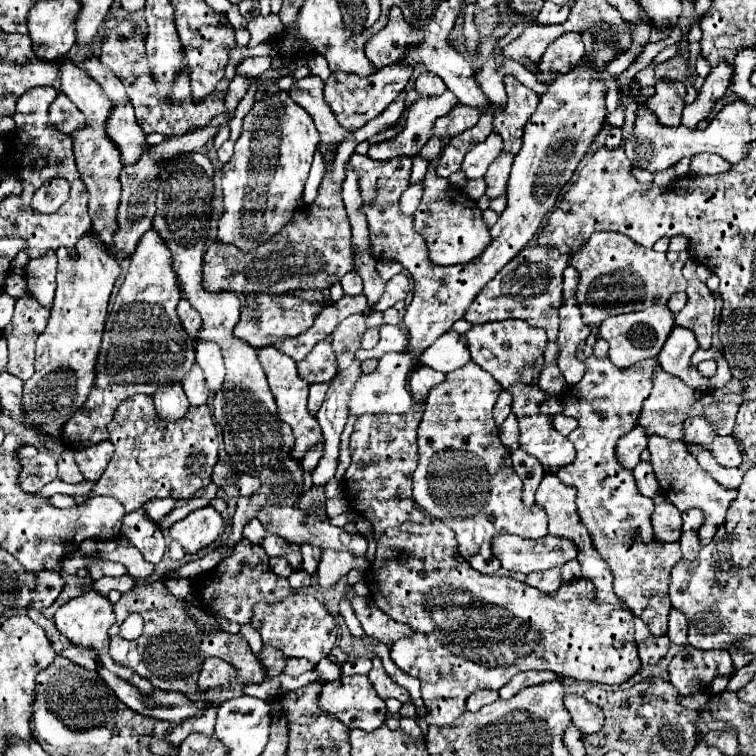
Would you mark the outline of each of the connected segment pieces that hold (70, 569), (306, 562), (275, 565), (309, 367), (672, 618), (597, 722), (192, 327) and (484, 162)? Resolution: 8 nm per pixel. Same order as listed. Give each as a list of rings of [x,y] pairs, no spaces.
[[[65,557],[63,559],[63,571],[75,575],[79,569],[85,569],[87,561],[83,557]]]
[[[303,545],[301,553],[303,553],[303,571],[307,571],[307,573],[313,575],[317,571],[317,565],[319,565],[321,549],[311,547],[311,545]]]
[[[273,557],[273,559],[269,561],[269,565],[271,565],[273,573],[277,573],[277,575],[281,575],[281,577],[289,577],[289,575],[293,573],[293,567],[289,567],[289,561],[287,561],[287,559]]]
[[[331,335],[319,341],[313,351],[297,363],[297,371],[307,383],[329,383],[333,375],[337,375],[337,359],[333,355]]]
[[[673,609],[669,613],[669,631],[667,631],[667,637],[675,645],[687,645],[687,619],[677,609]]]
[[[565,695],[565,707],[571,713],[571,721],[583,731],[583,735],[601,731],[605,717],[599,705],[579,695]]]
[[[181,299],[179,305],[177,305],[177,313],[179,313],[179,319],[187,331],[187,335],[197,341],[197,333],[201,331],[201,315],[197,315],[197,311],[193,311],[191,303]]]
[[[491,133],[483,143],[477,145],[477,149],[465,155],[461,169],[467,173],[469,179],[481,179],[499,153],[501,153],[501,135]]]

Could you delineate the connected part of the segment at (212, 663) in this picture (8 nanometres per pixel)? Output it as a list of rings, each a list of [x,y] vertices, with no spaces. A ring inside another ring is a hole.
[[[209,658],[203,665],[199,677],[199,689],[207,691],[213,687],[225,687],[235,679],[235,669],[219,658]]]

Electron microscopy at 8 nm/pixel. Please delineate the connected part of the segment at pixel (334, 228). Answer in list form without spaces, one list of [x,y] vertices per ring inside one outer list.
[[[405,91],[387,107],[385,113],[369,121],[365,127],[351,133],[351,139],[345,139],[337,153],[335,161],[327,165],[317,199],[305,211],[297,211],[295,219],[283,227],[279,235],[251,251],[239,251],[235,245],[219,245],[217,241],[207,249],[203,263],[203,285],[207,291],[233,291],[233,293],[275,293],[281,295],[293,289],[311,289],[325,291],[337,283],[345,273],[353,271],[353,253],[351,253],[351,225],[345,215],[345,205],[341,199],[341,183],[345,175],[345,165],[359,141],[367,141],[383,129],[387,123],[395,123],[405,111]]]

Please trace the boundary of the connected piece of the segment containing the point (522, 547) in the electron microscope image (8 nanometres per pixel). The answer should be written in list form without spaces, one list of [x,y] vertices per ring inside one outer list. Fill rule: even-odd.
[[[499,535],[493,541],[493,553],[503,569],[533,573],[563,567],[577,557],[577,547],[571,539],[545,535],[541,539],[521,539],[517,535]]]

